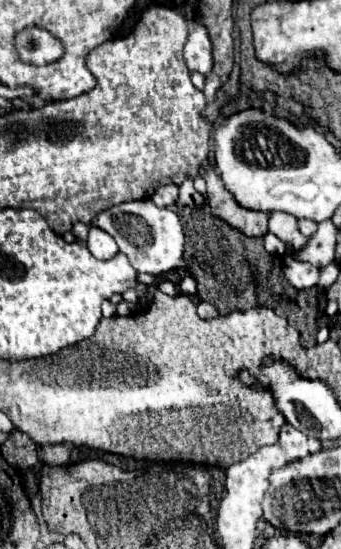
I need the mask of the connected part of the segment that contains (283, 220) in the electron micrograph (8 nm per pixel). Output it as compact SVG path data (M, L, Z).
M273 212L269 216L269 232L281 238L283 242L291 244L295 252L299 252L307 244L307 236L303 236L297 228L297 218L287 214L287 212Z

